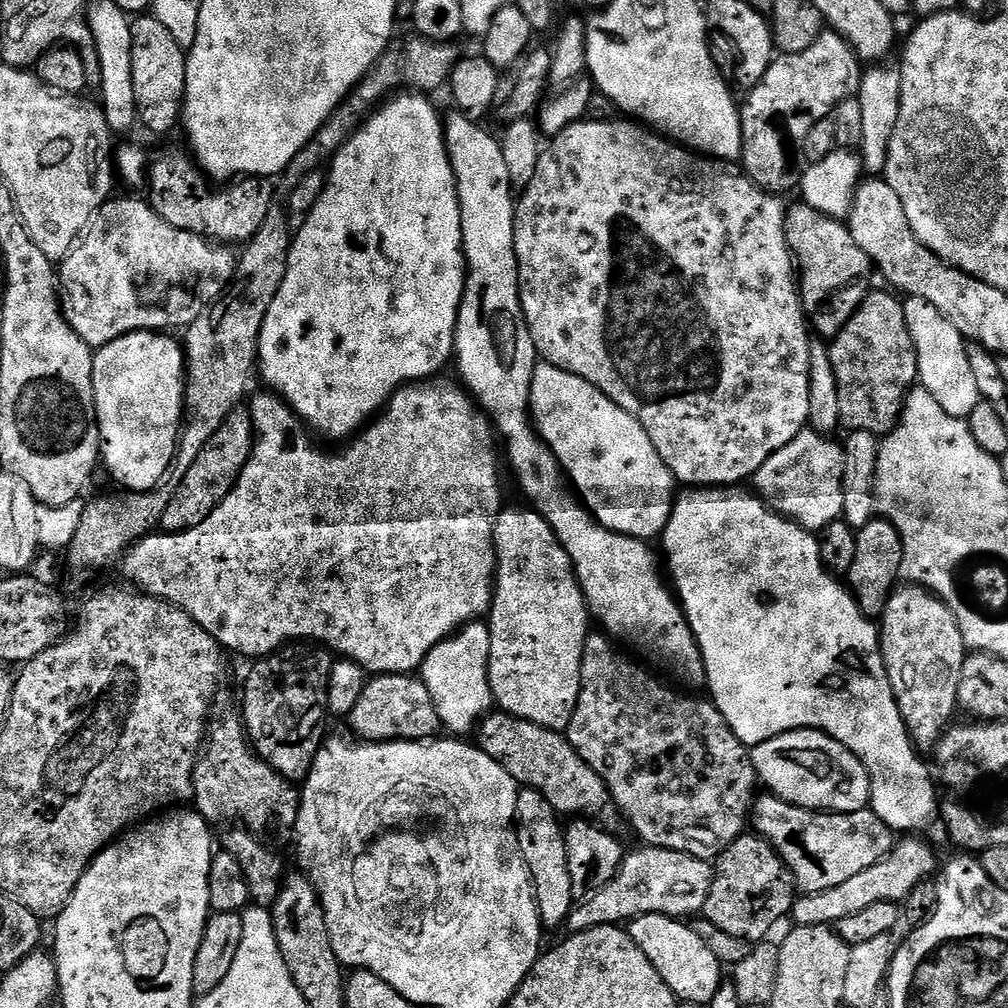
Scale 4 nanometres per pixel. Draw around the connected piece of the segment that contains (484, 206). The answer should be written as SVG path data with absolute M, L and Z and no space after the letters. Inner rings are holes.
M452 110L449 111L449 116L443 117L444 121L444 145L448 151L448 157L452 163L454 170L454 178L456 179L456 197L460 203L460 217L462 218L462 242L464 243L464 263L466 265L466 279L464 281L464 297L460 303L460 317L456 323L456 347L454 349L454 364L460 367L459 379L462 381L463 387L474 397L477 404L486 413L489 420L492 421L495 431L501 437L508 439L508 460L512 463L512 468L516 471L516 480L520 483L520 488L529 496L531 507L540 513L540 517L546 521L554 530L554 534L558 538L558 542L566 550L566 554L572 559L572 567L576 570L576 581L580 584L580 589L584 595L584 599L588 606L591 619L596 620L601 629L613 641L619 642L621 645L629 644L636 652L641 652L644 656L649 656L654 663L660 668L665 668L666 671L672 672L672 676L676 680L681 680L684 684L689 684L690 687L696 688L705 683L706 677L704 674L704 659L700 653L698 642L694 638L694 634L690 630L688 620L684 616L684 610L680 607L680 601L673 589L670 587L669 581L666 579L665 573L662 571L661 561L651 552L649 545L643 540L636 540L632 536L623 536L617 532L612 532L609 528L604 528L597 522L595 516L588 511L584 506L583 500L574 491L569 477L566 475L560 463L556 461L556 456L549 450L548 445L540 438L540 433L536 431L532 417L530 415L530 405L532 402L532 379L534 378L534 370L538 363L536 354L536 347L534 346L534 338L530 338L530 330L528 323L524 317L524 310L520 305L520 275L518 274L518 258L514 250L514 222L516 221L516 200L514 199L514 189L510 182L510 174L506 171L506 162L502 159L502 146L499 139L484 129L483 123L466 118L460 112Z

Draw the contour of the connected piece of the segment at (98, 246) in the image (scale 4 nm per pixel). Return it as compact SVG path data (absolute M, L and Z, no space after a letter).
M109 198L97 212L92 215L92 221L83 233L82 239L76 247L59 261L58 275L60 277L60 308L64 311L64 317L68 325L86 342L89 348L95 350L122 338L131 332L159 332L161 330L172 330L168 328L187 329L188 325L193 324L204 311L209 308L214 301L220 297L224 289L232 282L232 277L236 275L236 265L238 256L231 247L225 246L219 242L213 242L207 236L199 236L186 230L178 230L170 226L161 216L155 212L151 203L147 199L141 200L116 200Z

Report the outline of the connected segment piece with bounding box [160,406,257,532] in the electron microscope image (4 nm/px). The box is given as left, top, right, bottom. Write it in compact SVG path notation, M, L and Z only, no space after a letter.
M247 407L235 408L230 418L222 422L218 434L202 446L202 454L198 454L194 466L190 466L186 478L182 478L174 498L170 498L170 506L166 506L166 514L162 514L160 528L166 532L185 532L194 526L202 526L202 522L206 522L206 518L210 518L210 514L214 514L216 507L228 497L232 485L238 482L256 438Z

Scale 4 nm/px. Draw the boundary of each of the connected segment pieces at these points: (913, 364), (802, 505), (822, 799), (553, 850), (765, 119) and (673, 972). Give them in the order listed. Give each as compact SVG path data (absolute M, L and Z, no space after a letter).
M869 291L850 322L842 326L837 336L831 337L828 349L834 378L838 378L841 425L853 432L866 430L877 438L895 433L900 413L904 411L904 399L917 387L920 374L918 354L914 338L910 338L910 326L906 326L901 297L888 292Z
M805 430L798 434L798 438L794 438L794 442L790 442L786 446L782 446L782 450L778 450L778 454L774 454L770 458L766 458L764 465L756 472L754 477L755 495L759 496L765 504L768 505L772 511L776 512L780 516L786 516L789 520L799 524L801 528L805 528L807 532L813 534L819 534L823 528L830 526L830 522L841 519L844 511L842 510L842 482L844 481L844 449L839 443L835 444L835 439L829 438L821 434L820 432L814 432L811 430Z
M787 732L755 745L751 754L759 783L779 800L822 812L863 812L869 807L872 783L866 766L824 732Z
M521 787L516 807L516 837L522 850L522 858L532 875L532 889L536 895L536 909L540 915L540 923L545 929L561 928L568 923L568 915L574 907L572 883L570 882L570 862L566 854L564 841L565 825L561 817L538 794L538 790Z
M825 30L802 54L777 55L766 70L762 82L747 93L740 108L742 126L743 175L758 187L773 194L799 189L806 161L804 147L810 129L822 118L831 116L844 100L860 90L862 61L837 32Z
M646 914L637 916L635 920L627 925L626 931L630 938L650 958L654 970L662 974L662 982L670 986L670 990L676 995L677 1001L685 1005L690 1002L698 1002L707 1006L718 994L721 984L725 983L725 969L714 958L710 946L698 938L695 927L691 923L675 916L663 916L662 914Z

